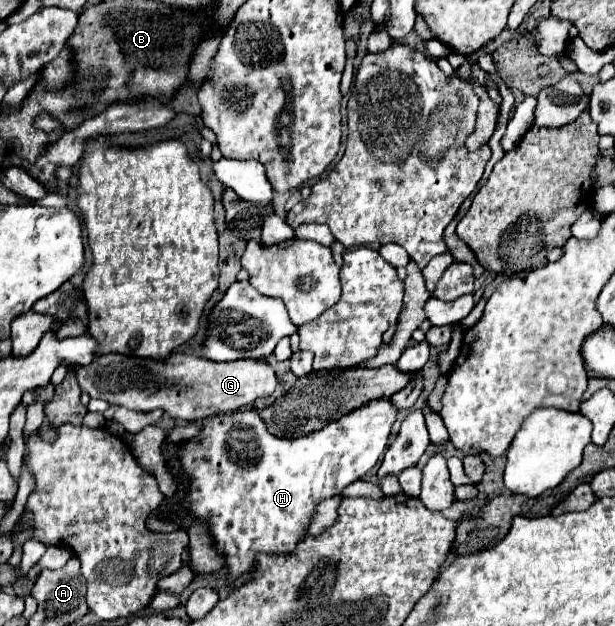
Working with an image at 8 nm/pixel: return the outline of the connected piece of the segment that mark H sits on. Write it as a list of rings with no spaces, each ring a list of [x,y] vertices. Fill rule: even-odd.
[[[391,397],[373,399],[341,419],[325,425],[321,431],[297,439],[279,439],[269,435],[269,431],[265,431],[265,423],[261,423],[259,411],[203,419],[203,431],[195,439],[187,441],[181,451],[181,465],[191,475],[193,483],[183,509],[175,509],[171,517],[193,515],[197,519],[205,519],[211,527],[215,547],[227,557],[231,577],[237,579],[241,575],[251,575],[257,553],[293,551],[295,545],[305,537],[307,525],[315,513],[315,505],[321,499],[339,495],[347,485],[361,479],[361,475],[375,467],[379,455],[385,451],[395,419],[397,407],[393,405]]]

